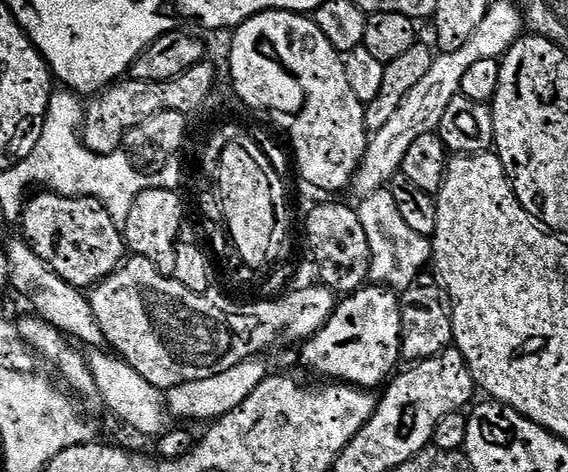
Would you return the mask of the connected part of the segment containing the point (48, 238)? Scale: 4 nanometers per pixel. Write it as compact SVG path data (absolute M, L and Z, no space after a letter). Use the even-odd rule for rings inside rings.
M37 191L38 203L29 201L23 205L28 211L28 234L32 236L31 244L36 244L38 258L44 256L42 262L60 279L68 276L66 282L71 284L74 280L80 280L85 286L93 285L96 281L103 279L113 268L119 267L125 259L126 240L121 229L112 224L112 218L106 208L94 197L64 197L52 191Z

